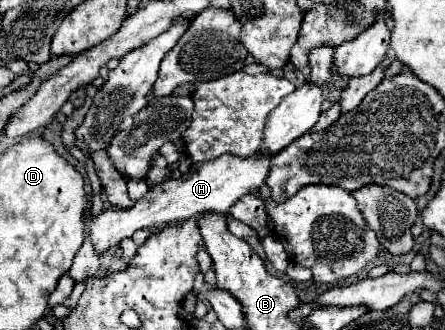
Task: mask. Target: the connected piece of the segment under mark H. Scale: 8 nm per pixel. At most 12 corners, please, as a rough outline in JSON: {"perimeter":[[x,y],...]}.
{"perimeter":[[222,155],[90,215],[104,253],[138,229],[226,213],[266,181],[268,155]]}

